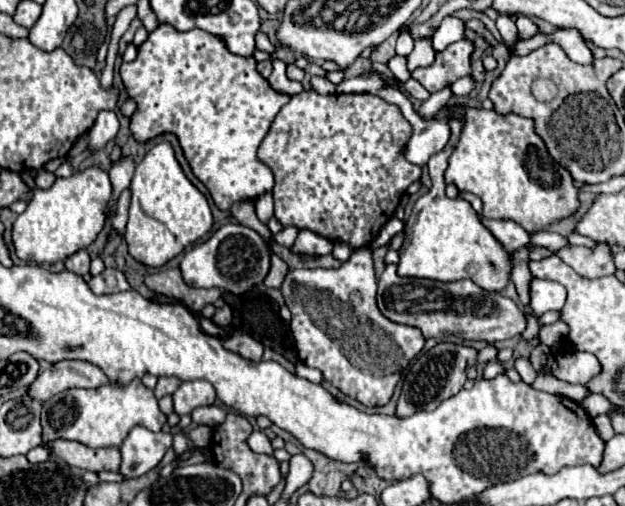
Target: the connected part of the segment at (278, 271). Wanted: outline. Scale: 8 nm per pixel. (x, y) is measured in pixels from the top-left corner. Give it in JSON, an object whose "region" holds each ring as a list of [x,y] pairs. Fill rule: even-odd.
{"region":[[[271,255],[271,271],[269,271],[269,275],[265,277],[265,281],[263,281],[263,283],[265,283],[267,287],[279,289],[279,287],[281,287],[281,283],[285,281],[287,271],[289,271],[289,267],[285,265],[285,261],[281,261],[279,257]]]}

